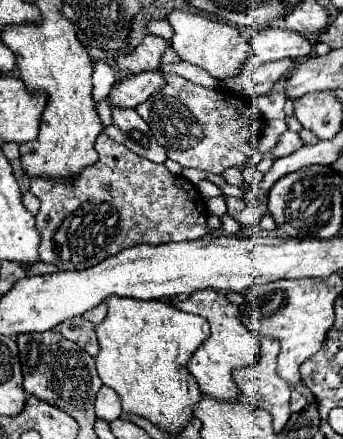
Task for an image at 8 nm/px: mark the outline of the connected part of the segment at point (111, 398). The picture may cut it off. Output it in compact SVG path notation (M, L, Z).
M102 385L102 389L98 391L98 397L96 397L96 417L104 419L108 423L122 417L120 397L116 395L116 391L112 391L106 385Z

